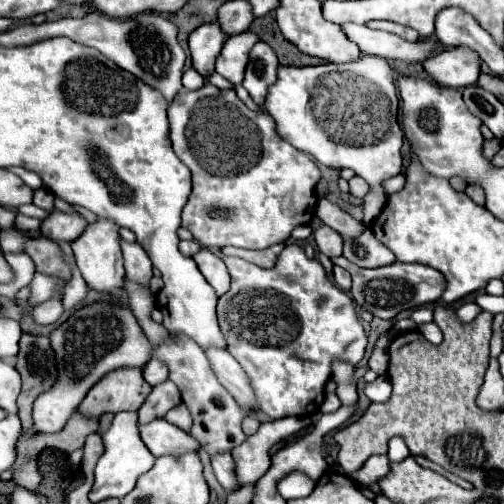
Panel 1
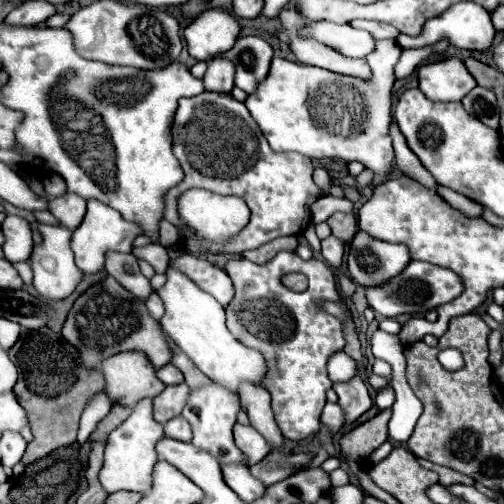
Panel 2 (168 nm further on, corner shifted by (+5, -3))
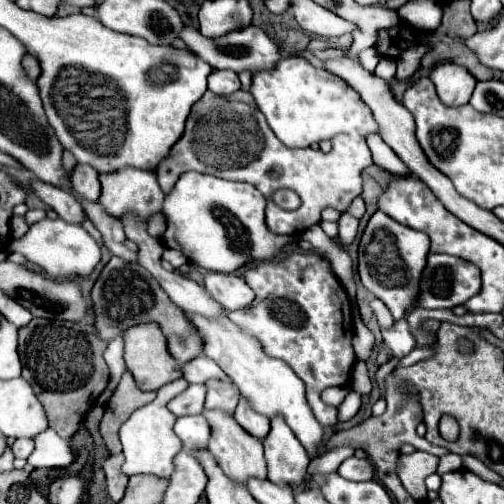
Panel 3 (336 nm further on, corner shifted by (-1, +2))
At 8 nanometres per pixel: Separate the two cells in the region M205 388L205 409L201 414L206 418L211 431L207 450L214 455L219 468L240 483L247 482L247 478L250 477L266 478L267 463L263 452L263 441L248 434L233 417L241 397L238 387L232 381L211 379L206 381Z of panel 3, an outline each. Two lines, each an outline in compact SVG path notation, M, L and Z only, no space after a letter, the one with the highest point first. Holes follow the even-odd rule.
M211 379L206 381L205 409L221 409L235 413L241 394L232 381Z
M203 409L202 416L210 425L210 439L207 450L214 455L219 468L233 480L240 483L247 482L247 478L266 478L267 463L263 452L263 441L258 440L255 436L248 434L233 417L234 414L225 412L221 409Z

